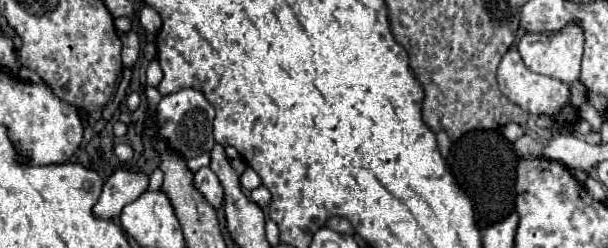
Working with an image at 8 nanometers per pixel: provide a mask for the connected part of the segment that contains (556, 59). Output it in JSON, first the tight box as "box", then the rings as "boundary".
{"box":[517,21,585,83],"boundary":[[[571,21],[567,23],[563,29],[545,35],[545,33],[527,33],[521,37],[521,41],[517,43],[517,49],[523,57],[523,63],[541,75],[565,81],[565,83],[573,83],[579,77],[579,67],[581,67],[581,55],[583,55],[583,43],[585,43],[585,33],[579,25],[579,21]]]}

